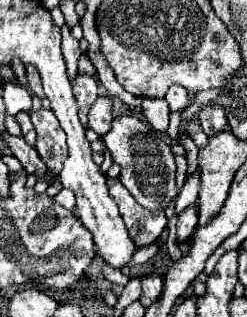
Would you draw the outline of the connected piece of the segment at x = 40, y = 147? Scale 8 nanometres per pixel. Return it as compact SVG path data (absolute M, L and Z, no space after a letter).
M45 108L31 112L31 122L37 130L35 148L41 160L51 172L59 174L67 158L67 142L65 142L67 136L63 134L63 128L59 126L53 110L45 110Z

